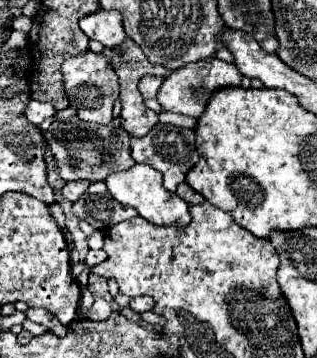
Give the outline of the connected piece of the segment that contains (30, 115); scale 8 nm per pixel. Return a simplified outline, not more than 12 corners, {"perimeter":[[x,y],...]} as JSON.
{"perimeter":[[29,100],[23,116],[35,126],[55,114],[51,104]]}

